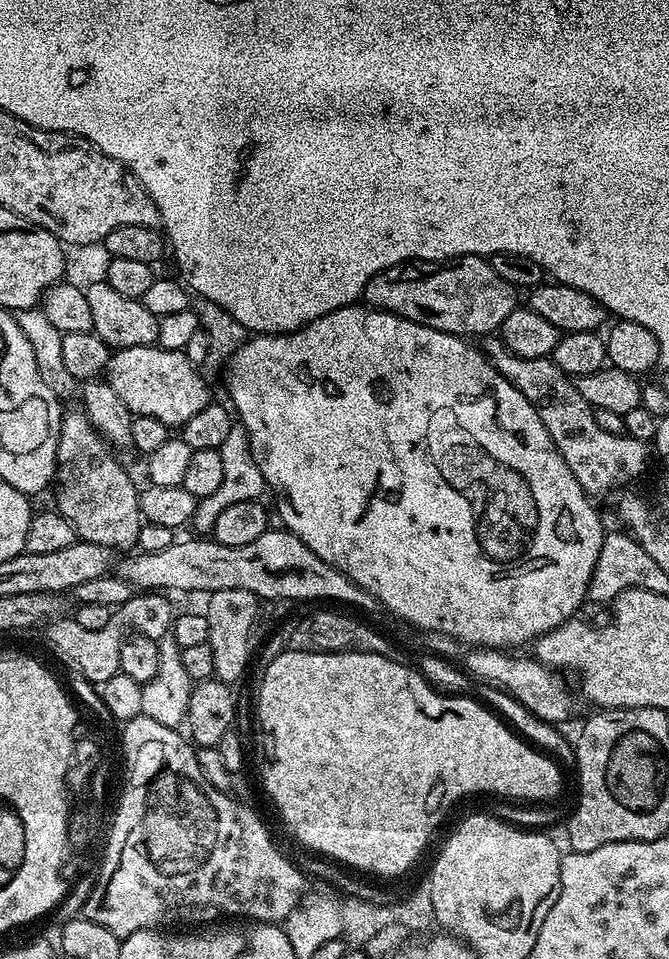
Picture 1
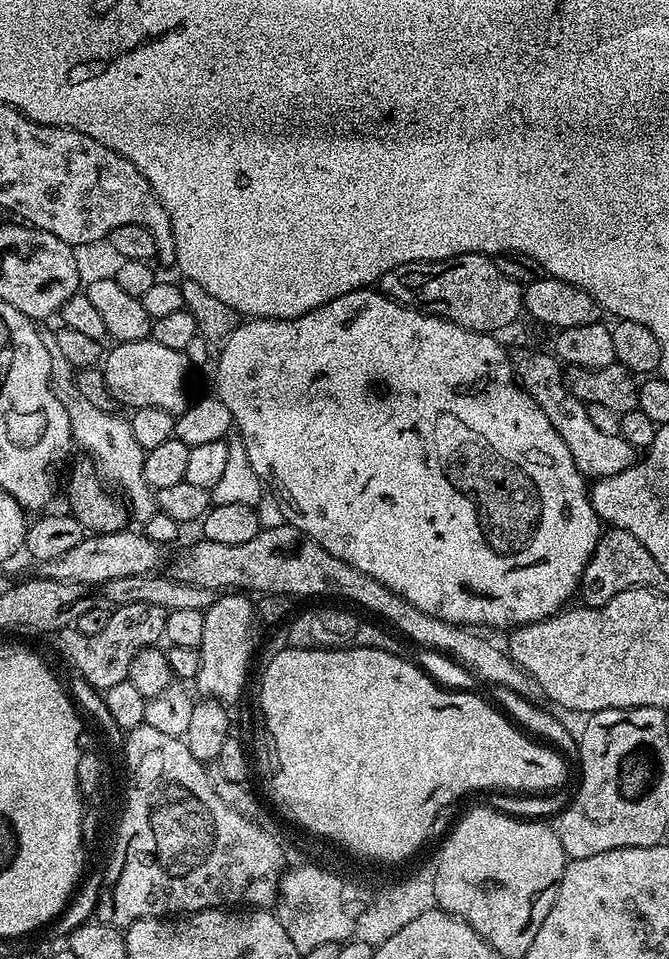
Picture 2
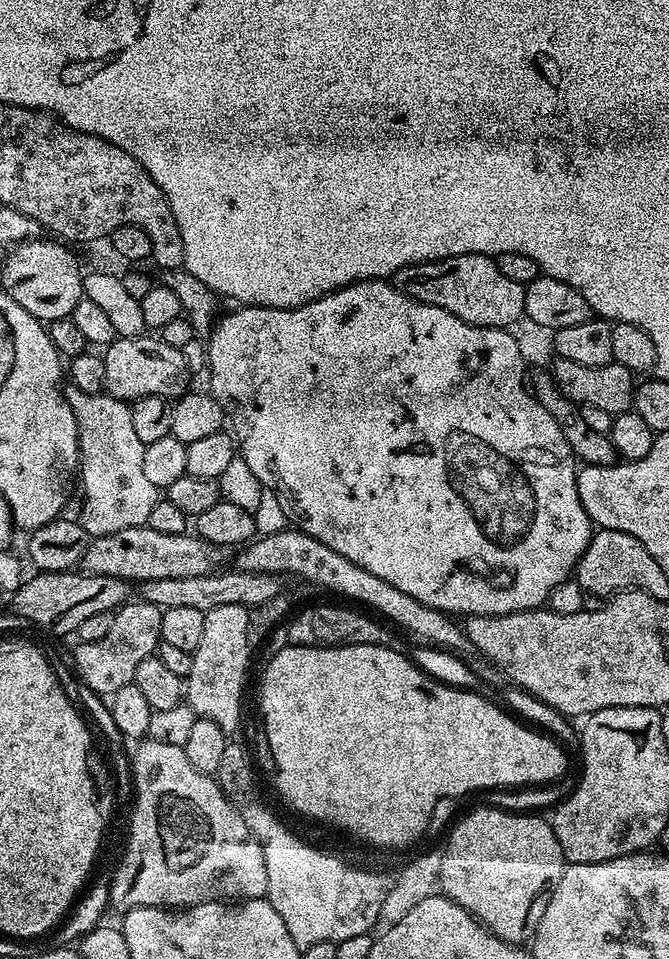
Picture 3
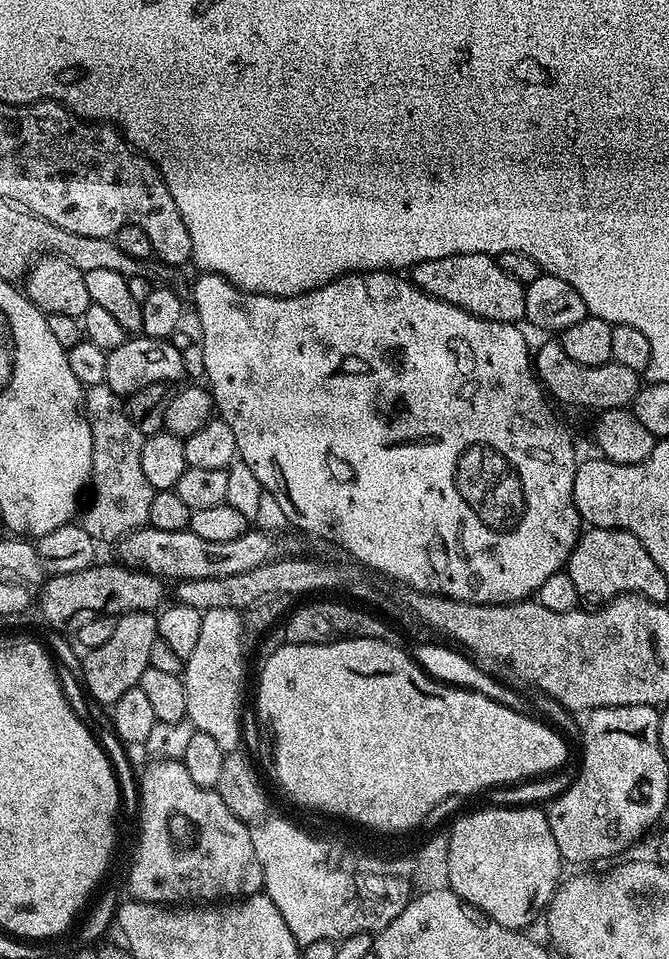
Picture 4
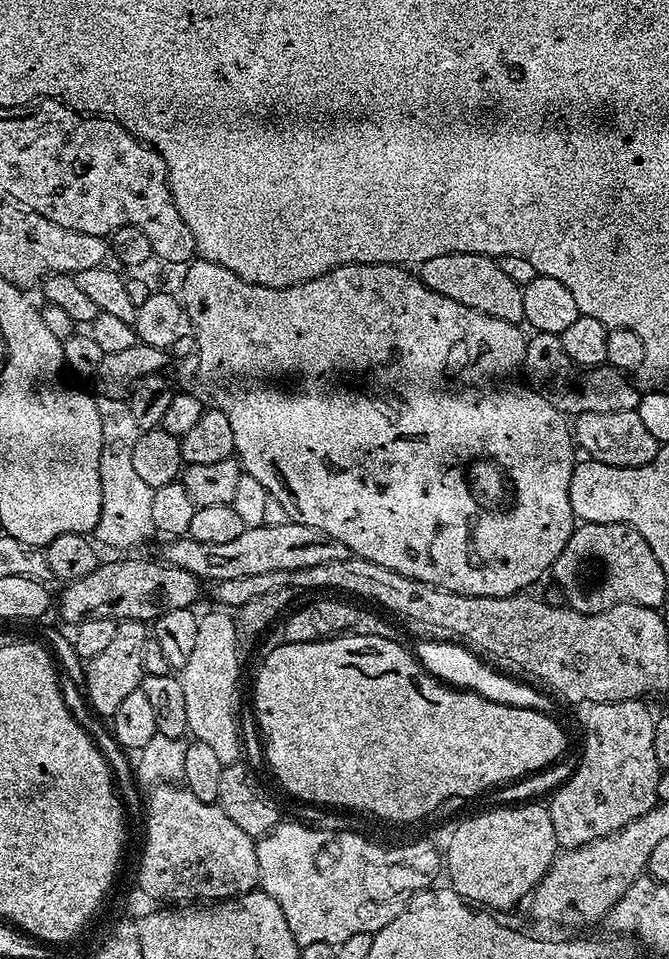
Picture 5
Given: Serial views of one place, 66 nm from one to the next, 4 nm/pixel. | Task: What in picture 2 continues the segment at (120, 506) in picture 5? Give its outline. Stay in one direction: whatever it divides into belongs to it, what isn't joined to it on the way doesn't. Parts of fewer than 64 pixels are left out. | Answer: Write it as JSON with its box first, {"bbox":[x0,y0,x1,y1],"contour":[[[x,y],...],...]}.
{"bbox":[47,342,158,522],"contour":[[[55,342],[49,343],[47,347],[50,354],[50,382],[54,398],[62,402],[62,410],[66,410],[70,418],[70,430],[75,445],[95,464],[96,471],[99,472],[100,479],[105,485],[111,486],[119,493],[133,521],[143,522],[146,518],[150,518],[158,511],[156,497],[154,489],[144,480],[142,466],[145,451],[134,439],[134,430],[130,430],[130,419],[115,416],[112,410],[99,408],[94,406],[94,402],[89,402],[76,385],[77,369],[72,368],[70,362],[66,362],[62,350],[58,350]]]}

